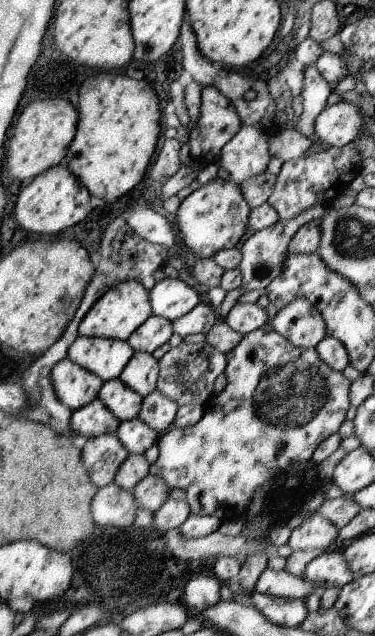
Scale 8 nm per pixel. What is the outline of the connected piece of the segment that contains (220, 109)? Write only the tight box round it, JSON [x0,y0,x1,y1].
[189,86,242,168]

